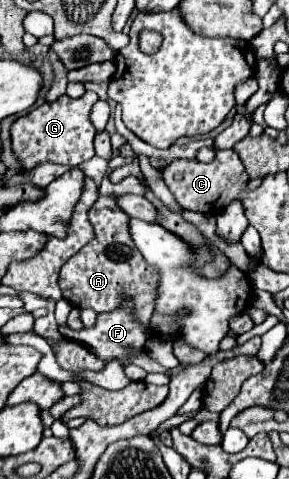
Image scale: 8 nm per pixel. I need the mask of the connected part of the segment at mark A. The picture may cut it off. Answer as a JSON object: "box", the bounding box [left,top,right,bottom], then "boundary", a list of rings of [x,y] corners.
{"box":[59,197,159,323],"boundary":[[[99,197],[95,207],[89,211],[89,221],[93,225],[95,237],[91,239],[93,243],[87,243],[79,253],[75,253],[61,269],[59,273],[59,285],[63,291],[63,299],[67,299],[73,307],[91,307],[97,313],[113,311],[119,307],[121,297],[129,295],[129,299],[135,303],[137,319],[141,323],[149,323],[153,315],[153,305],[155,305],[155,291],[159,289],[159,275],[155,275],[155,267],[145,263],[143,255],[137,251],[131,235],[129,235],[129,217],[117,207],[115,203],[117,197]]]}

